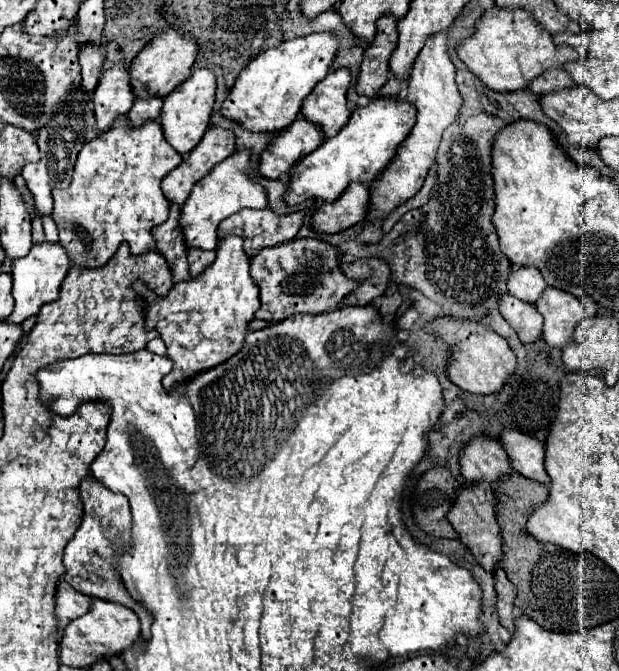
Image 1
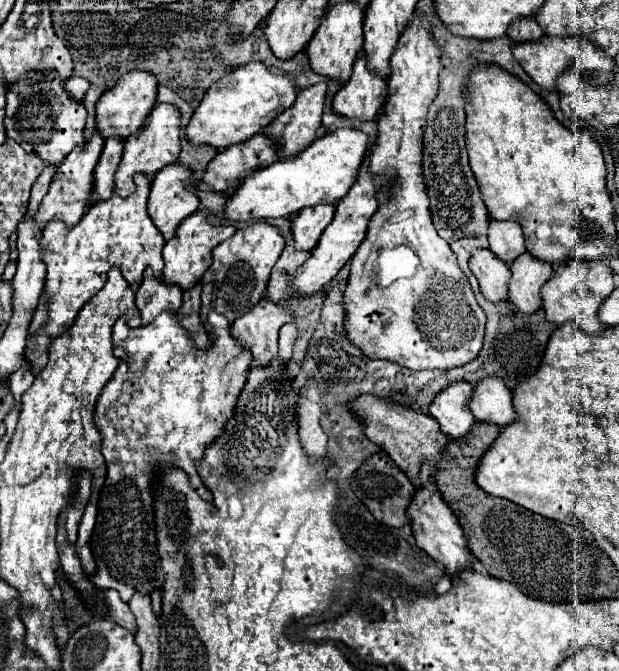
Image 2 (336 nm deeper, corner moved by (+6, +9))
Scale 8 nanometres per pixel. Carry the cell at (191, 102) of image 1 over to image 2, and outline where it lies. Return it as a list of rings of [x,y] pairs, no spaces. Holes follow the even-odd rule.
[[[171,103],[155,105],[155,109],[149,113],[149,117],[147,117],[145,125],[139,129],[139,133],[129,135],[125,139],[121,167],[117,169],[117,175],[115,175],[117,195],[129,195],[135,189],[135,183],[133,183],[135,173],[141,171],[147,175],[155,175],[165,165],[175,163],[179,159],[179,153],[181,153],[181,137],[179,135],[181,135],[181,111]]]

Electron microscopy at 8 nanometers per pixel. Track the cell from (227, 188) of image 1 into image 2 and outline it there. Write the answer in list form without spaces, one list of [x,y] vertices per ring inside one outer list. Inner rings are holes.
[[[199,209],[193,215],[185,217],[181,221],[181,225],[177,227],[175,235],[163,247],[163,261],[165,261],[163,279],[167,283],[177,283],[181,289],[193,287],[193,283],[197,283],[203,277],[203,273],[207,271],[207,267],[211,263],[213,247],[217,247],[217,243],[229,239],[233,233],[235,233],[233,225],[211,225],[207,209]]]

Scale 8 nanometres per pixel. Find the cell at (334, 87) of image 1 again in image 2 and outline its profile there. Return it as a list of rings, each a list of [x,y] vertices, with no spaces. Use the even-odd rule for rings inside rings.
[[[317,83],[299,91],[293,107],[283,111],[265,129],[265,133],[279,143],[283,157],[293,157],[301,153],[317,137],[317,129],[321,127],[325,91],[327,83]]]

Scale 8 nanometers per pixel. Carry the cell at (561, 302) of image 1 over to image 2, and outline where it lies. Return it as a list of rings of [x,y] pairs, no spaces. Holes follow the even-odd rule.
[[[525,253],[511,265],[511,281],[509,281],[509,299],[521,313],[535,313],[541,309],[541,287],[553,275],[551,263],[541,263],[533,259],[533,255]]]

